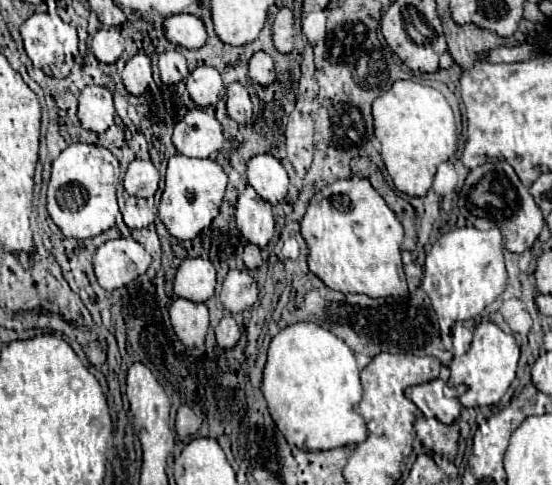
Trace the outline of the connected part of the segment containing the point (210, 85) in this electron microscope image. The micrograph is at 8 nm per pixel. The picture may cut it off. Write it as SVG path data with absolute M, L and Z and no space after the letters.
M199 66L189 74L187 90L195 104L211 106L219 100L219 94L223 90L221 74L211 66Z

